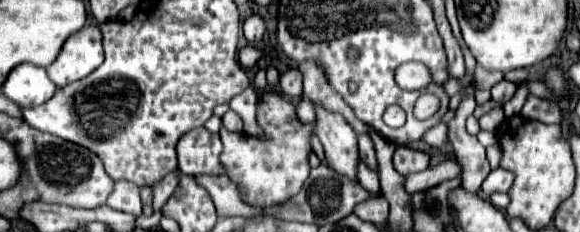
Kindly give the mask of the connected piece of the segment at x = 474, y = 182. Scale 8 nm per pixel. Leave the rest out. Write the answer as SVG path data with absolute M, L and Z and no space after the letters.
M464 98L456 110L456 118L452 122L448 122L450 144L454 148L458 162L464 168L462 170L462 186L470 192L480 190L484 178L490 172L490 164L486 160L484 146L476 140L476 136L470 136L464 126L466 118L474 112L474 108L476 108L476 100Z

